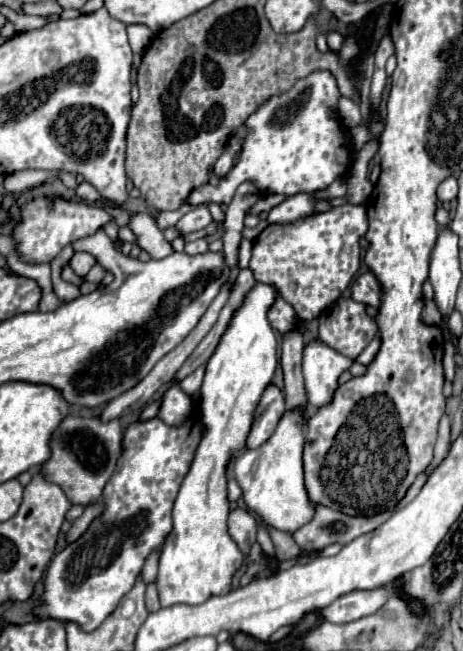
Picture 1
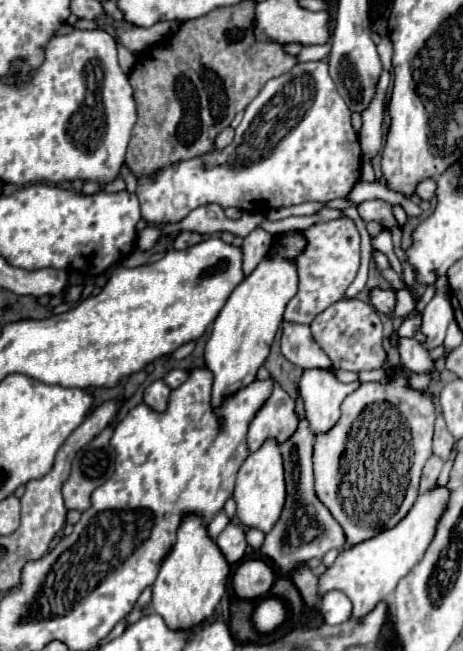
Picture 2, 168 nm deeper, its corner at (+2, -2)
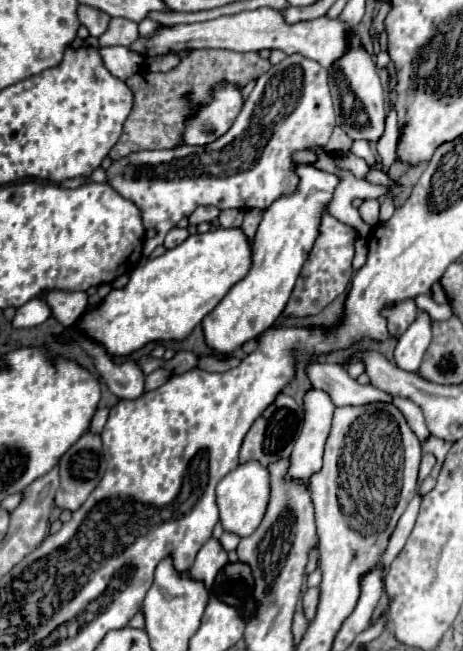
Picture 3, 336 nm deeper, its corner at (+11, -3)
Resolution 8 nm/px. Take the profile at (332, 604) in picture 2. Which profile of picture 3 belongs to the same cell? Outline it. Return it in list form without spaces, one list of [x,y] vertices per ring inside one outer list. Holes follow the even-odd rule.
[[[308,588],[306,594],[304,594],[304,614],[306,618],[312,622],[314,616],[316,616],[316,608],[318,608],[318,600],[320,600],[320,588]]]

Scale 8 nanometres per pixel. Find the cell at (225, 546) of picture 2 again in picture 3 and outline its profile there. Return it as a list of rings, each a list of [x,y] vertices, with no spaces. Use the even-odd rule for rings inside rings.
[[[210,538],[198,552],[192,568],[190,568],[190,576],[194,580],[204,580],[204,584],[208,588],[212,588],[218,572],[228,564],[228,552],[222,548],[220,540]]]

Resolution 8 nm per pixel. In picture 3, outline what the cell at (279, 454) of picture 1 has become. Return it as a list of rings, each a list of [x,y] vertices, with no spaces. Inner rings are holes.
[[[256,460],[240,464],[236,470],[232,470],[220,480],[216,488],[216,496],[218,496],[218,508],[220,508],[220,522],[224,530],[234,532],[242,538],[250,536],[260,526],[260,520],[264,518],[264,512],[268,508],[268,498],[270,498],[268,468]]]

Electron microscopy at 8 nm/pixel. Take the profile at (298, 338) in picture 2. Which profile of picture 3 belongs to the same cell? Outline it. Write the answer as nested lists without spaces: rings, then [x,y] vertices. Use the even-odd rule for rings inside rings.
[[[314,360],[306,366],[306,376],[314,388],[320,388],[330,394],[334,406],[356,406],[392,400],[386,392],[374,388],[372,384],[358,384],[354,378],[348,376],[348,372],[340,364],[320,364]]]

